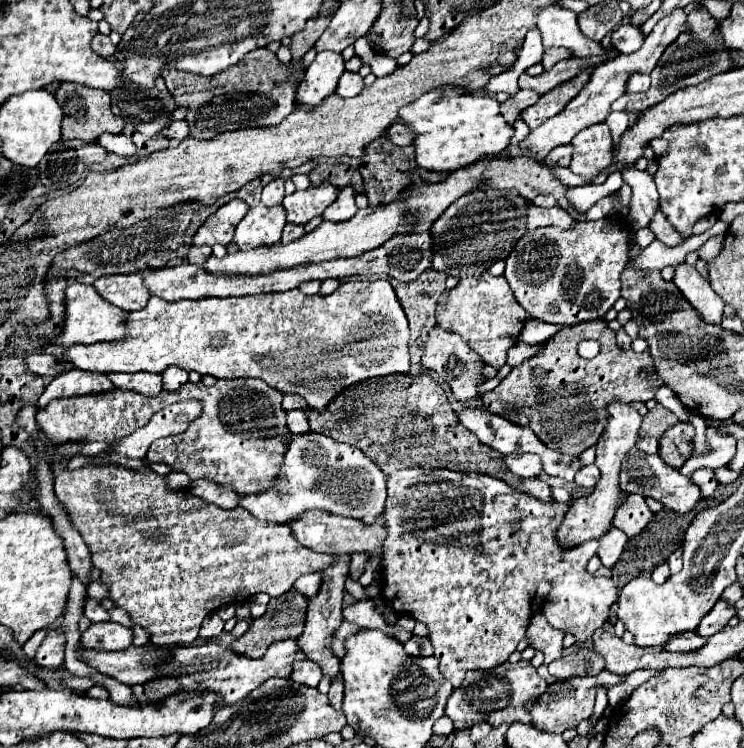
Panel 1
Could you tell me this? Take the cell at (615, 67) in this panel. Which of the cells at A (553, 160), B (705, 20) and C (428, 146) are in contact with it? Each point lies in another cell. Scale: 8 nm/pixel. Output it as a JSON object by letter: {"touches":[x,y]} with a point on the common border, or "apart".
{"A":{"touches":[555,148]},"B":{"touches":[673,43]},"C":{"touches":[502,150]}}

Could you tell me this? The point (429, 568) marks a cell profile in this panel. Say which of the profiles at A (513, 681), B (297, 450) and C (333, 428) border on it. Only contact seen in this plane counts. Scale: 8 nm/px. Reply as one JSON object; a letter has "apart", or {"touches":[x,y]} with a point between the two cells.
{"A":{"touches":[480,670]},"B":{"touches":[386,494]},"C":{"touches":[478,472]}}

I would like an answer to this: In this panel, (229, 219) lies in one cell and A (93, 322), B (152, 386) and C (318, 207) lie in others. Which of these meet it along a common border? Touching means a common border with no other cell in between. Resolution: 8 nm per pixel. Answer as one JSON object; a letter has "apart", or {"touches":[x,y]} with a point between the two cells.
{"A":"apart","B":"apart","C":"apart"}

